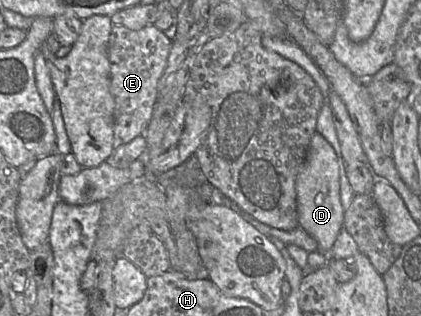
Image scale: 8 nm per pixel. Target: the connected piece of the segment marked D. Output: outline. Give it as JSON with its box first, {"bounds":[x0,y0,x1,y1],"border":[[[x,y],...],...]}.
{"bounds":[296,131,345,253],"border":[[[316,131],[311,136],[304,164],[296,179],[296,193],[299,226],[317,241],[317,251],[329,253],[343,228],[345,209],[340,199],[340,172],[336,152]]]}

